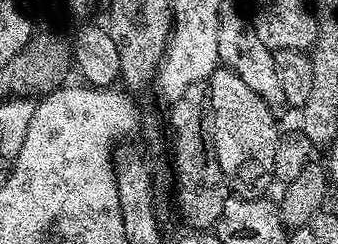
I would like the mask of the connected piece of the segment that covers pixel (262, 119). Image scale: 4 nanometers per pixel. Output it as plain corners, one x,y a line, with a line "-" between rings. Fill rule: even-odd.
218,66
211,78
206,80
207,98
209,100
209,147
213,152
217,165
221,165
221,173
225,173
228,188
243,199
257,199
268,194
271,183
276,182
273,160
277,157
277,145
281,128
275,124
276,112
264,99
257,97
237,73
225,66

